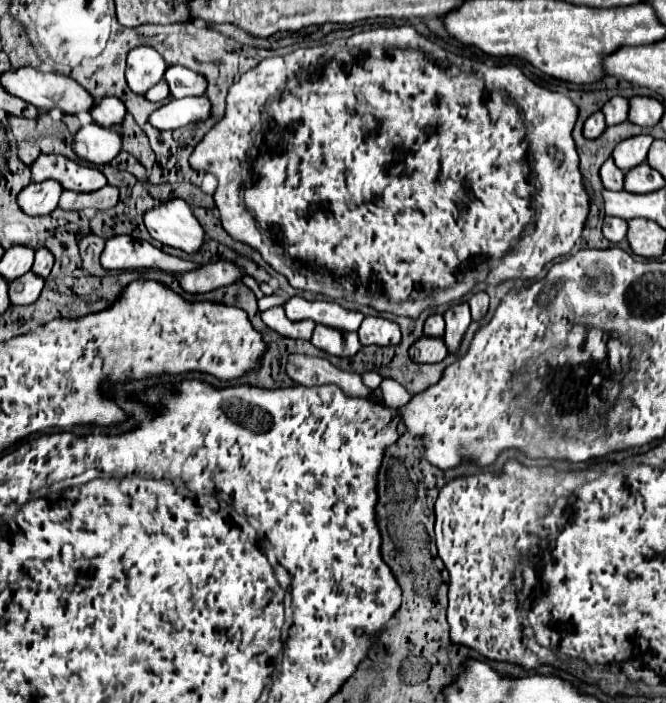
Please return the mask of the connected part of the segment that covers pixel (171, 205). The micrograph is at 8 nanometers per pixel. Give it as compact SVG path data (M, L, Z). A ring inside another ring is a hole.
M179 197L159 201L153 209L145 211L143 221L153 239L187 253L195 253L205 239L205 231L191 213L191 207Z

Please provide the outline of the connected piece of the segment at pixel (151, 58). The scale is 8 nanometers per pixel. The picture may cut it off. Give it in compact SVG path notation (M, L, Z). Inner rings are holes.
M135 47L127 57L127 83L135 93L147 93L155 83L163 79L167 71L165 61L153 47Z

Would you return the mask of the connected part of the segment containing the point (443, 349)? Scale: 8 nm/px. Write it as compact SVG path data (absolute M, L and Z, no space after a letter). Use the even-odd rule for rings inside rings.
M423 335L409 347L409 356L417 363L437 363L448 355L447 345L443 337L427 337ZM419 351L419 355L415 355Z

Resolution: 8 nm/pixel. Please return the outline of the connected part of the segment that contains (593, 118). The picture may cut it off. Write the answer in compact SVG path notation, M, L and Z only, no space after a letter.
M595 111L587 117L587 121L583 123L583 135L589 137L589 139L595 139L597 135L601 135L601 131L605 129L607 125L603 123L603 113L601 111Z

